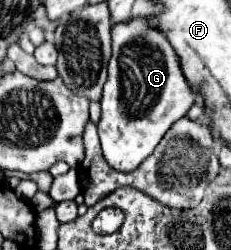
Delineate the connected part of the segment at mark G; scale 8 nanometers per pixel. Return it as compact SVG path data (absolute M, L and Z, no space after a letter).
M132 19L124 21L112 27L112 59L108 65L108 81L104 85L102 93L102 117L98 123L98 135L102 141L102 153L108 165L120 173L134 171L160 143L164 133L170 129L170 125L178 119L182 119L188 109L192 107L196 95L190 91L180 67L178 59L174 59L174 49L146 19Z

